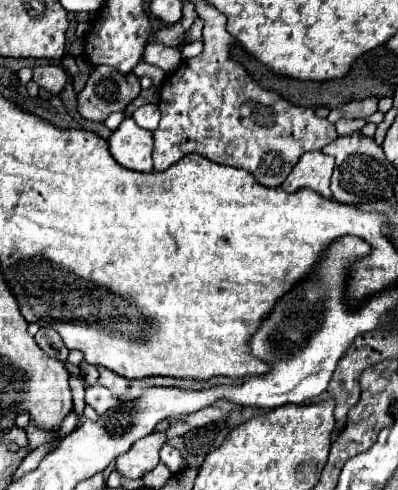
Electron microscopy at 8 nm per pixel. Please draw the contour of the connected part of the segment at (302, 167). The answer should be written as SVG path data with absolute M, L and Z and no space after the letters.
M306 152L290 176L284 180L282 188L286 192L296 192L300 188L310 188L320 192L326 198L332 198L330 192L330 176L334 168L334 158L322 154L322 152Z

